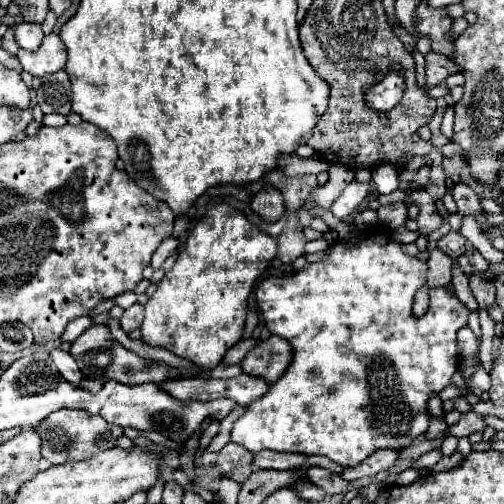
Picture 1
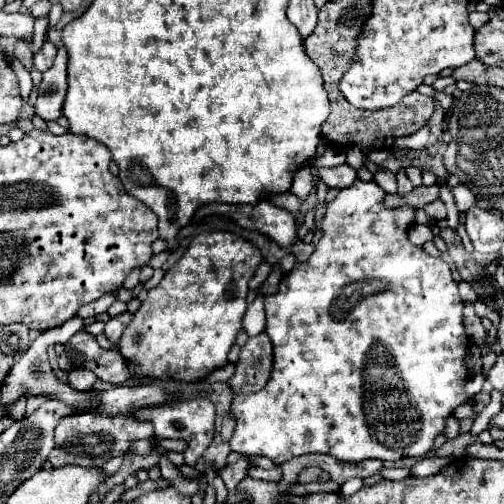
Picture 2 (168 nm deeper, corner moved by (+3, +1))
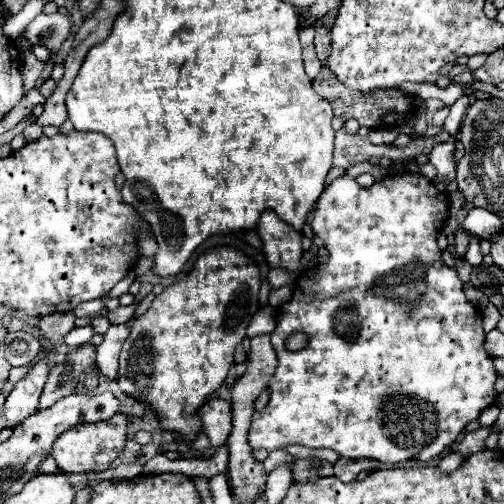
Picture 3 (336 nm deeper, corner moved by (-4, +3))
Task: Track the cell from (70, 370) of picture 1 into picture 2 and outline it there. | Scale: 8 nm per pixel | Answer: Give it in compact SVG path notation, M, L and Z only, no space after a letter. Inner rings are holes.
M73 369L67 373L67 381L73 389L79 389L79 391L85 391L85 389L91 389L93 387L93 381L97 377L93 375L93 371L87 371L87 369Z

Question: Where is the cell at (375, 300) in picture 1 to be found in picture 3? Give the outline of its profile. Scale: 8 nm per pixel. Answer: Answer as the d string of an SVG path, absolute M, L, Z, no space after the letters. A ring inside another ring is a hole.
M406 171L390 173L368 189L360 187L356 179L344 175L334 179L324 189L324 193L316 203L310 227L314 235L324 241L324 247L330 253L328 263L322 263L310 269L308 273L304 273L304 277L300 277L296 283L292 299L280 307L278 325L272 333L272 347L278 355L278 367L270 379L270 391L272 391L270 401L262 411L254 413L250 425L248 441L254 449L274 451L274 449L284 449L290 443L296 443L310 449L334 449L348 459L376 459L384 463L400 463L408 459L430 461L438 457L444 449L448 449L470 421L476 421L486 407L496 403L494 383L498 379L498 373L494 369L490 353L484 347L486 333L482 329L482 313L476 309L476 305L472 305L466 299L464 285L458 279L456 269L444 265L442 251L436 241L446 219L448 219L448 193L440 191L430 179L426 179L420 173L406 173ZM298 331L308 335L308 345L302 351L292 353L284 347L284 341L288 335Z

